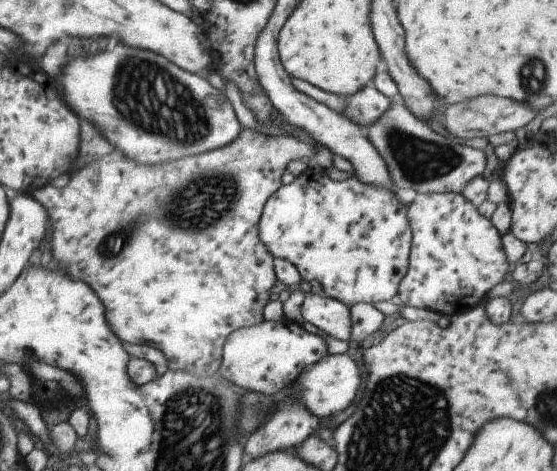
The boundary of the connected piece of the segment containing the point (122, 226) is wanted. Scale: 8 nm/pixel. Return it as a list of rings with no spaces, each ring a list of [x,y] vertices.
[[[241,127],[241,135],[231,141],[229,145],[223,145],[203,153],[203,155],[193,155],[193,157],[181,157],[177,161],[163,161],[157,165],[137,165],[133,159],[125,157],[121,151],[113,151],[111,155],[91,161],[91,165],[83,167],[75,175],[70,175],[70,179],[63,187],[59,189],[45,185],[41,189],[35,189],[31,195],[37,197],[37,201],[47,209],[50,218],[50,226],[53,229],[51,241],[51,253],[53,261],[61,261],[63,265],[69,263],[71,275],[77,279],[83,277],[93,291],[107,303],[109,319],[111,319],[111,329],[115,335],[123,337],[127,343],[149,343],[155,345],[167,355],[169,359],[168,373],[191,373],[197,377],[214,376],[222,363],[223,347],[227,337],[237,329],[255,326],[264,321],[263,307],[269,300],[269,291],[279,288],[278,279],[274,272],[274,257],[267,251],[259,235],[260,219],[265,201],[281,187],[281,177],[287,172],[289,162],[297,159],[298,161],[307,162],[316,152],[319,143],[315,141],[299,141],[293,136],[287,135],[267,135],[257,132],[257,130]]]

